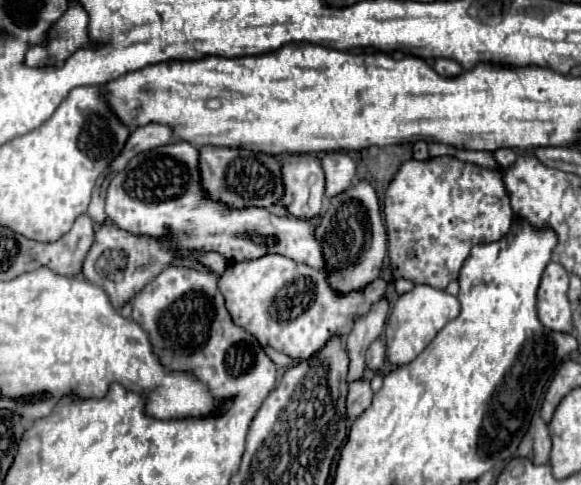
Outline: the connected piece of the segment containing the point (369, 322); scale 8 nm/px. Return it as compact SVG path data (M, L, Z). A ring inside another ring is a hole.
M383 296L381 300L371 304L371 308L365 316L355 320L355 324L347 336L347 350L349 350L349 358L351 358L349 376L347 376L349 382L359 380L363 376L365 352L367 352L369 344L381 336L387 312L389 312L389 300L387 300L387 296Z

